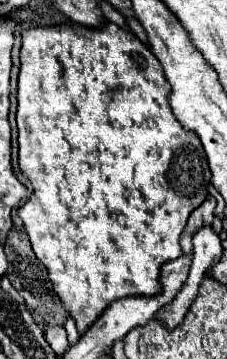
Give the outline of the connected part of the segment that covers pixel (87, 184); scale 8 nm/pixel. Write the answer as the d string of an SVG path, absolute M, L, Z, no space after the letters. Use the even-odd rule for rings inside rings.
M105 23L101 29L89 29L81 25L61 25L61 27L31 27L21 33L21 71L19 71L19 93L17 93L17 127L19 127L19 165L23 175L33 185L31 199L19 209L19 217L25 225L25 233L33 245L35 257L47 267L49 281L53 291L61 299L69 317L73 317L79 335L83 335L95 319L117 299L123 297L153 297L161 293L161 267L163 263L177 259L183 251L179 245L179 237L187 223L187 217L193 209L197 209L205 197L207 187L211 185L211 171L207 167L205 151L197 139L197 135L187 133L181 123L175 119L171 105L167 103L167 95L171 87L163 75L161 63L155 59L149 47L145 47L133 33L117 27L115 23Z

